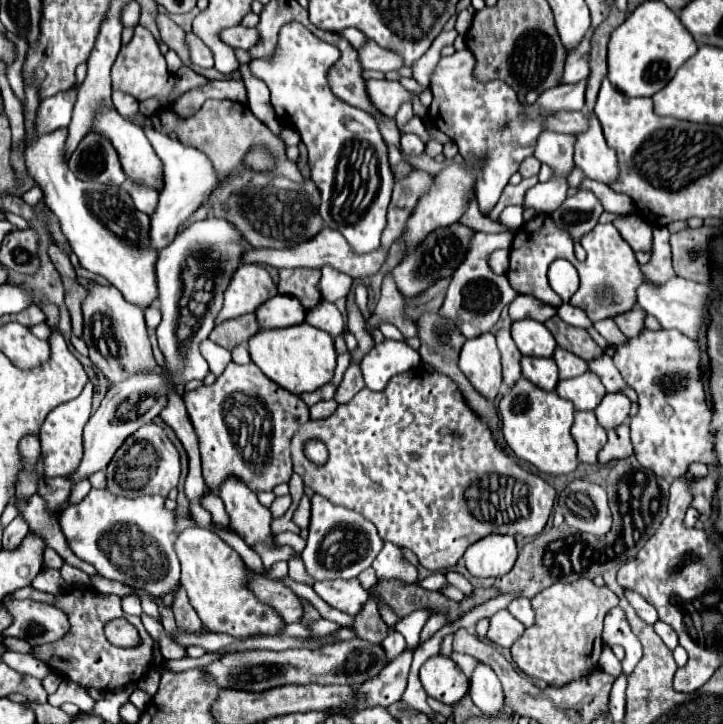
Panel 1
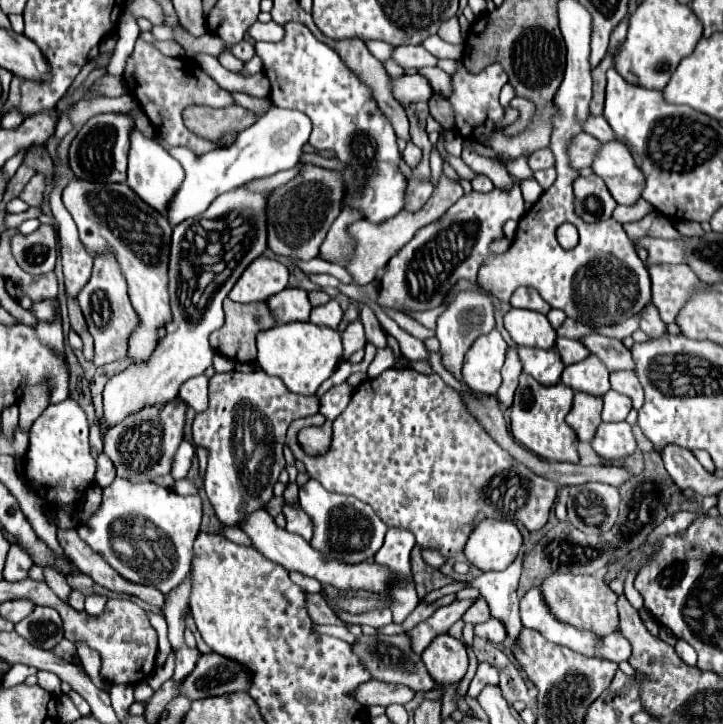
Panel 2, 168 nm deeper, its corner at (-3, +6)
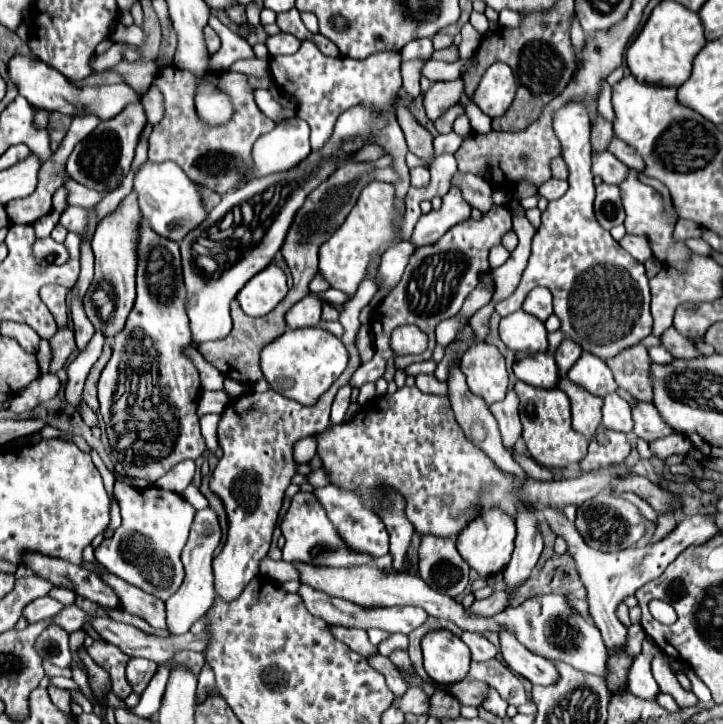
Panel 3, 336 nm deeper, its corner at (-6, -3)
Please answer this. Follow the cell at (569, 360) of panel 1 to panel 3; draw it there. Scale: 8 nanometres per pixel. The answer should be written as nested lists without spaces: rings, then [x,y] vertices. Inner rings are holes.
[[[564,339],[556,351],[556,363],[558,363],[558,371],[562,377],[566,377],[566,373],[570,371],[570,367],[580,359],[582,355],[582,347],[578,347],[578,343],[574,343],[572,339]]]

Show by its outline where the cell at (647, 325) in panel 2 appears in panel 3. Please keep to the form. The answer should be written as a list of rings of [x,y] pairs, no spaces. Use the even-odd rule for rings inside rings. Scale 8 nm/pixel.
[[[674,327],[666,329],[660,339],[662,339],[662,347],[666,347],[674,357],[694,357],[694,355],[698,355],[692,341],[682,337]]]

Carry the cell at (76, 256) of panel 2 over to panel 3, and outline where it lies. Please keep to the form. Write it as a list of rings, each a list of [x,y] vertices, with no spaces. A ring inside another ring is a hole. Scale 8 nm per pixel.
[[[72,289],[70,315],[72,315],[72,325],[74,325],[76,345],[78,345],[78,349],[82,351],[82,349],[88,345],[88,341],[92,339],[92,335],[94,335],[94,327],[92,327],[92,323],[88,321],[86,313],[84,313],[84,307],[82,307],[82,299],[78,297],[78,291],[76,291],[76,289]]]

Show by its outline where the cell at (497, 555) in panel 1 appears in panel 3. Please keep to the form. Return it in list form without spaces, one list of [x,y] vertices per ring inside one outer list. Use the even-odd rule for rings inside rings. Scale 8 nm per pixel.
[[[482,511],[482,515],[478,515],[478,519],[474,519],[474,523],[468,523],[468,527],[464,527],[456,539],[456,547],[462,555],[462,559],[474,569],[478,571],[480,577],[492,577],[496,573],[500,573],[506,563],[510,563],[512,551],[514,551],[514,539],[516,539],[516,527],[514,527],[514,519],[506,519],[506,515],[502,515],[502,511]]]

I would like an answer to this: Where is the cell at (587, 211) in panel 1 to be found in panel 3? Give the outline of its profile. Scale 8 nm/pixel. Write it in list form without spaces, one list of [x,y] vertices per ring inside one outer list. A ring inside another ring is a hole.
[[[600,183],[596,187],[596,201],[594,201],[594,213],[598,223],[602,223],[604,229],[612,229],[620,223],[624,223],[624,209],[620,203],[620,191],[616,185]]]

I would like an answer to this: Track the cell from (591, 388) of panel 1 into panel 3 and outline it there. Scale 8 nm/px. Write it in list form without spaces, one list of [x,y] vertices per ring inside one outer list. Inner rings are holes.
[[[582,353],[582,359],[578,359],[578,363],[574,363],[574,367],[568,371],[568,379],[598,397],[604,397],[618,389],[606,363],[590,353]]]

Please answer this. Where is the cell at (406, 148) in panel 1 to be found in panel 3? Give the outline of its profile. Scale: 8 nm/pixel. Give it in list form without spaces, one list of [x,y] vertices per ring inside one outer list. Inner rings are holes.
[[[412,167],[410,179],[412,179],[414,187],[426,187],[428,181],[430,181],[430,171],[426,167]]]

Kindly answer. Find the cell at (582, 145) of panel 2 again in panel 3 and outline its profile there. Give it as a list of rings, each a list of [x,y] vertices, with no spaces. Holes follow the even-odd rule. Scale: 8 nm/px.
[[[596,151],[592,153],[592,175],[602,177],[604,183],[614,183],[618,185],[626,177],[626,167],[622,161],[618,161],[612,153],[608,151]]]

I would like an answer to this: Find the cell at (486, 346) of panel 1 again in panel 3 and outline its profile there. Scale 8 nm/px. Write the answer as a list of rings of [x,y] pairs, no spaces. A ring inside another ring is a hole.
[[[476,343],[462,355],[462,373],[470,391],[488,405],[502,401],[508,391],[506,359],[496,345]]]

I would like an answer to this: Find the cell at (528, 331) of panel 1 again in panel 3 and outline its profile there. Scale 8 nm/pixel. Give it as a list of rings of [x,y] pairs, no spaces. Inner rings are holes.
[[[516,311],[500,321],[500,339],[514,353],[546,353],[548,351],[548,333],[540,319],[524,311]]]

